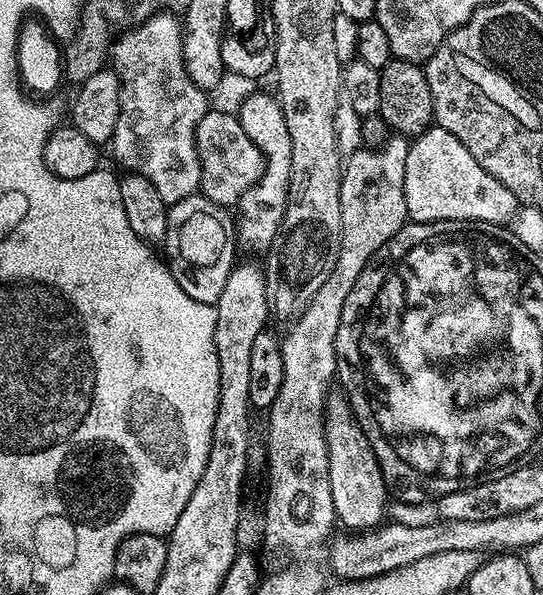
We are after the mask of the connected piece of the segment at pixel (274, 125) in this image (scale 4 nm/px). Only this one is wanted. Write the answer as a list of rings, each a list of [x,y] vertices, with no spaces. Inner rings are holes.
[[[255,91],[252,95],[245,96],[243,104],[240,105],[239,111],[237,110],[237,118],[241,129],[245,129],[245,137],[249,137],[253,145],[257,145],[264,162],[261,177],[237,204],[239,235],[249,246],[266,249],[273,241],[287,204],[293,141],[289,141],[289,125],[285,125],[285,113],[274,94],[266,95],[263,91]]]

